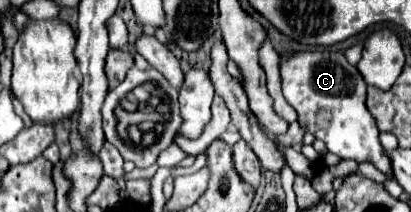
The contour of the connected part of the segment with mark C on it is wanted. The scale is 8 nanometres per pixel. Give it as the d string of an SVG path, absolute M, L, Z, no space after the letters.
M315 50L285 54L281 60L283 96L297 110L299 124L305 132L323 140L329 152L339 158L351 158L355 162L371 162L389 180L393 180L391 160L379 142L379 130L375 118L365 106L367 84L359 70L351 66L341 52Z

